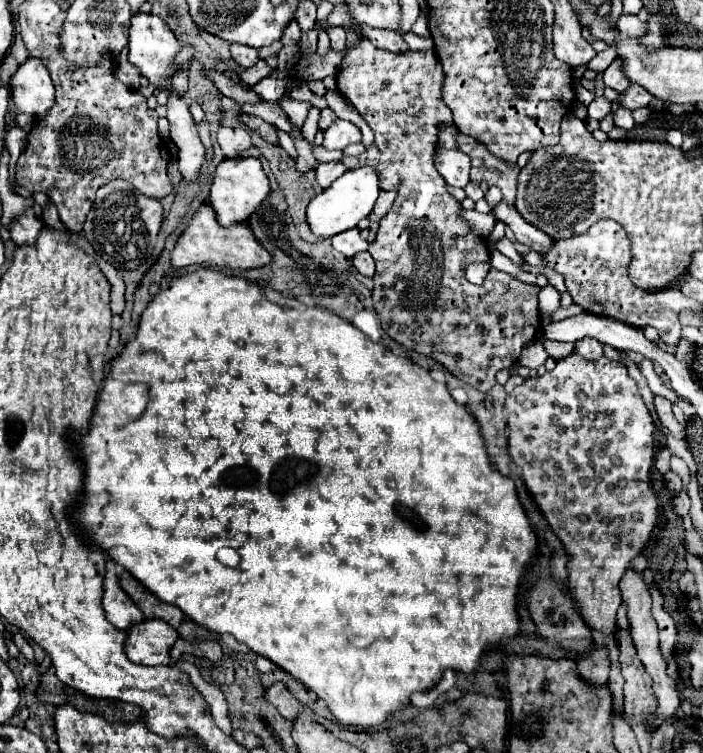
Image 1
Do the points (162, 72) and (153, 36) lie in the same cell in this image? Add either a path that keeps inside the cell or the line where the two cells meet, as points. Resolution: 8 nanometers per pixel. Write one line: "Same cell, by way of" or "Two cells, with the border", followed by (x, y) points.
Same cell, by way of (162, 54)

